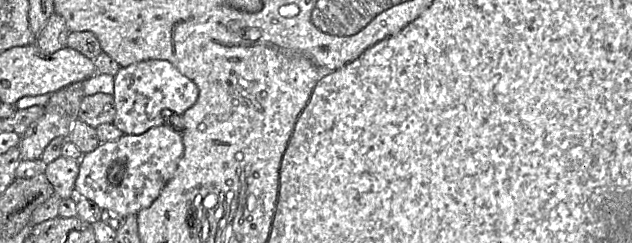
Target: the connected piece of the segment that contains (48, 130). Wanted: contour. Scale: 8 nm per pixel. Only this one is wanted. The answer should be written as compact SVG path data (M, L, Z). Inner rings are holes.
M82 82L73 83L51 94L43 115L21 136L21 160L39 160L54 138L69 139L71 128L79 119L84 97Z

